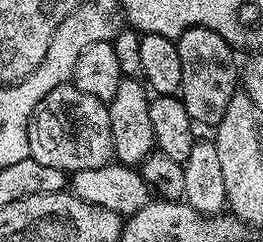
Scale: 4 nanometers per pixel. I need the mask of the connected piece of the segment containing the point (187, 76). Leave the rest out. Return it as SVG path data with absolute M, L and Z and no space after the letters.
M189 27L175 42L179 49L179 62L183 68L183 81L179 92L181 104L193 118L194 124L215 125L219 121L223 121L223 113L227 113L227 104L239 89L239 59L235 57L237 55L233 46L227 41L223 41L223 37L219 37L219 33L206 27Z

